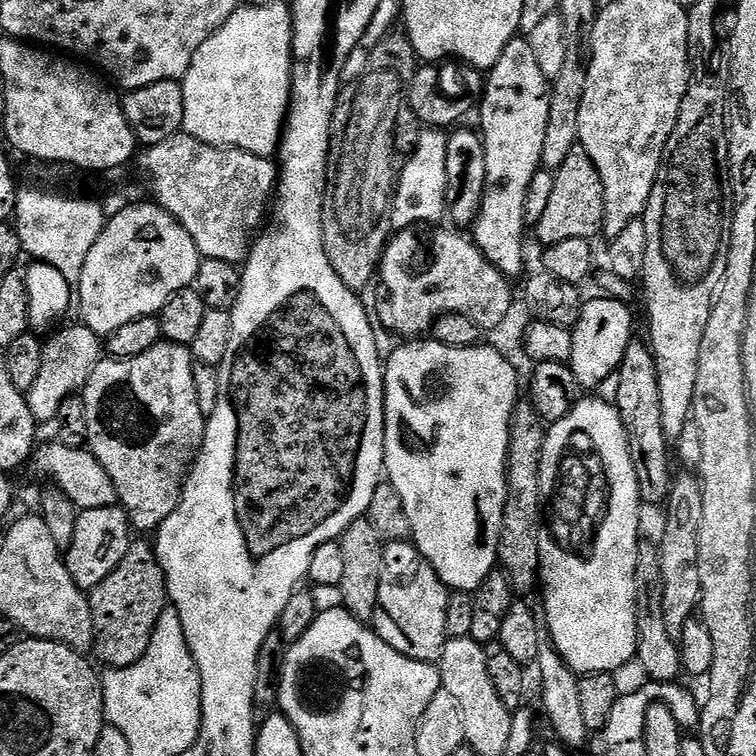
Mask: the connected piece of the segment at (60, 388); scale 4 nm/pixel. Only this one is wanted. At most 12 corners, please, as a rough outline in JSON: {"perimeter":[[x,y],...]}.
{"perimeter":[[83,322],[44,340],[30,414],[55,421],[83,393],[102,338]]}

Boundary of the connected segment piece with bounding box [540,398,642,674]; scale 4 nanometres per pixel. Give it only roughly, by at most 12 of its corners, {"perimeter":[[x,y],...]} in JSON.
{"perimeter":[[615,403],[545,431],[540,487],[581,432],[612,476],[596,560],[552,562],[546,627],[577,674],[636,659],[638,476]]}

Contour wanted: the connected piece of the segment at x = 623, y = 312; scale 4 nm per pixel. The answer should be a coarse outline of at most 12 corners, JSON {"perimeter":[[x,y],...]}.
{"perimeter":[[588,300],[571,329],[581,389],[617,375],[634,343],[629,305]]}

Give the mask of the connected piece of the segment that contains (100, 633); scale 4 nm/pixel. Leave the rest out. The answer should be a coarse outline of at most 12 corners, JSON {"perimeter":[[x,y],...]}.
{"perimeter":[[133,539],[91,589],[95,655],[137,664],[169,607],[156,549]]}

